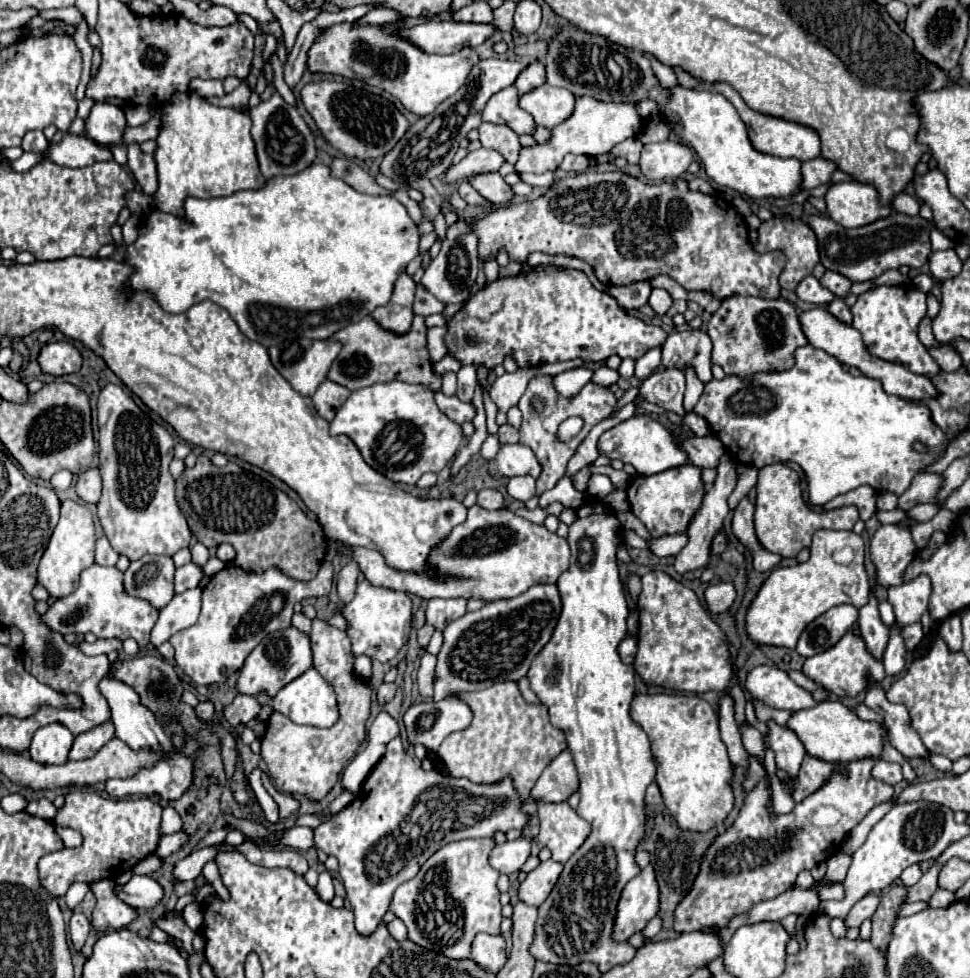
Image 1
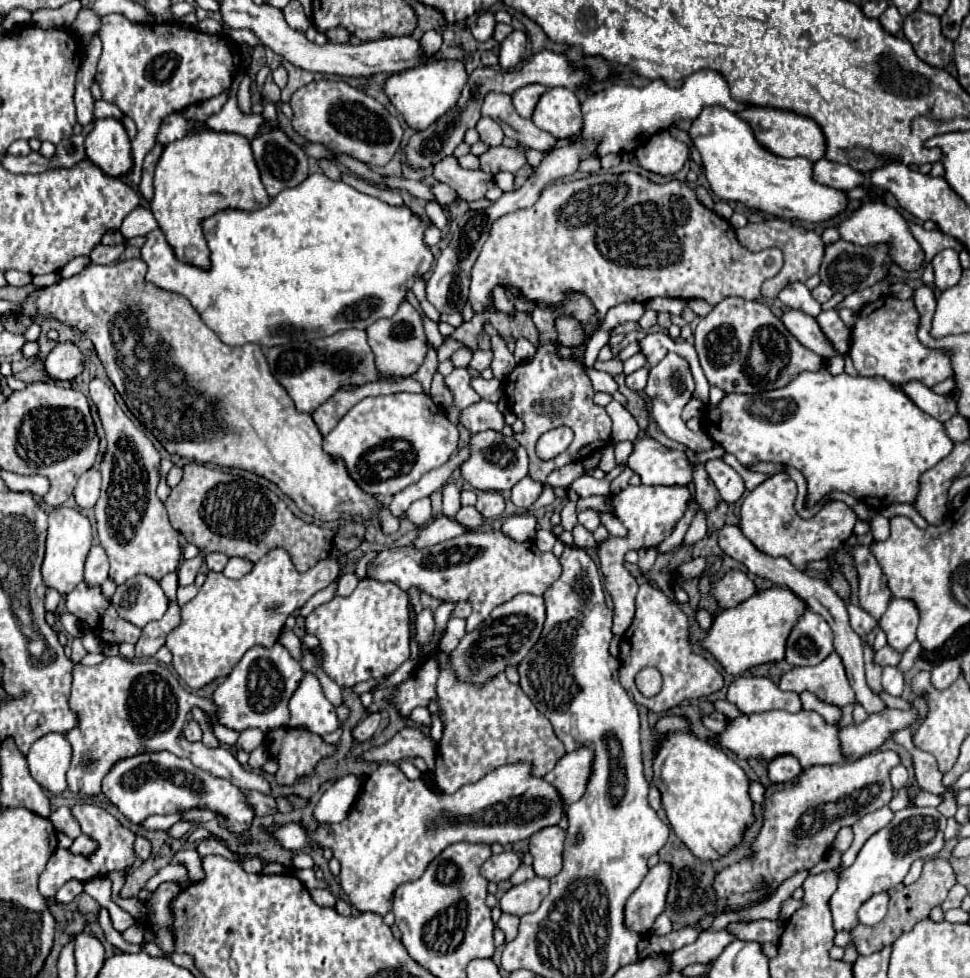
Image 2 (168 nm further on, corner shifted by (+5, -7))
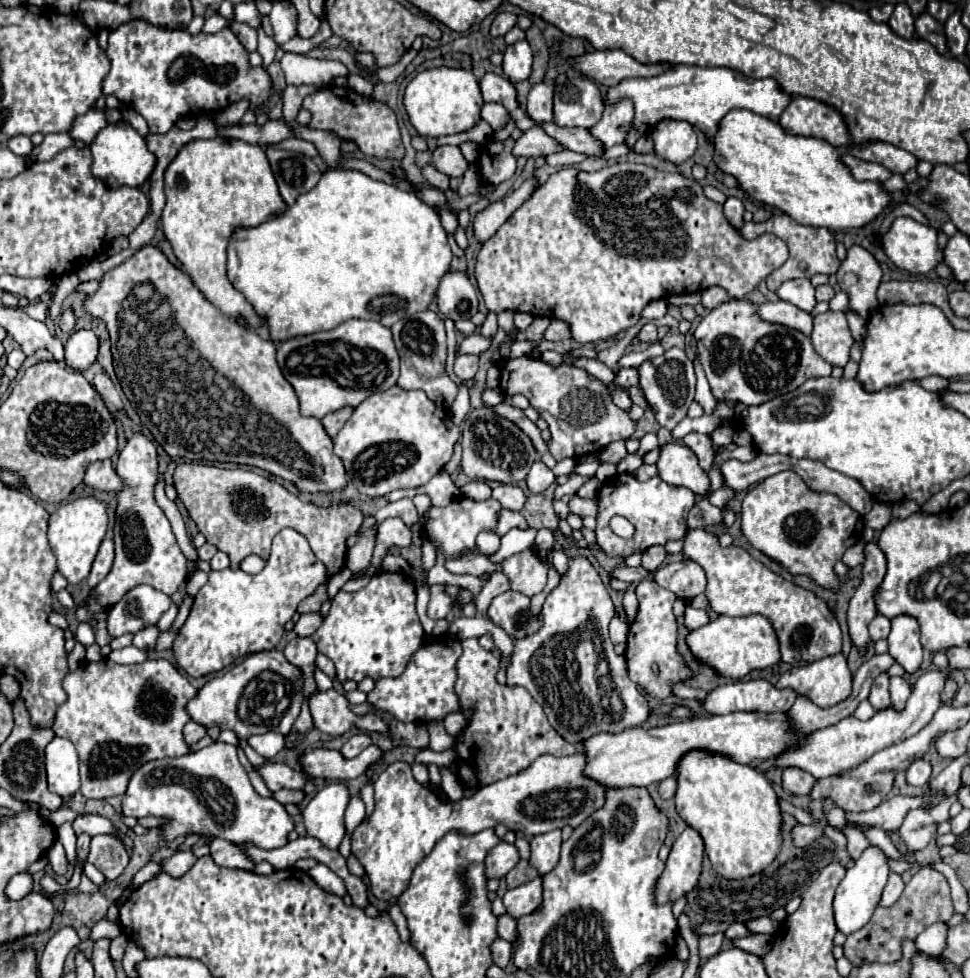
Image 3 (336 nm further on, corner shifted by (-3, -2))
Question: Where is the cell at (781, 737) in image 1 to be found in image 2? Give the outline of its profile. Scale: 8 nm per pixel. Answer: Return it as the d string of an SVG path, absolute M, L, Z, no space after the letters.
M780 755L780 759L772 759L768 767L768 777L772 783L790 781L800 773L802 773L802 767L794 755Z

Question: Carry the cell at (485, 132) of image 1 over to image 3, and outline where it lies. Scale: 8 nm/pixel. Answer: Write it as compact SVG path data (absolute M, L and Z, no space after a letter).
M484 104L482 106L482 120L492 126L492 130L500 130L508 124L510 114L502 104Z

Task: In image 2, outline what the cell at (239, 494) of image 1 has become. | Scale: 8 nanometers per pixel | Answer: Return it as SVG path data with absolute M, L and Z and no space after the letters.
M188 463L184 467L182 481L170 491L164 505L172 527L202 553L220 551L228 557L242 557L250 563L258 563L264 553L274 547L284 547L290 553L294 567L304 573L330 555L334 541L334 533L330 529L298 519L270 489L202 463Z

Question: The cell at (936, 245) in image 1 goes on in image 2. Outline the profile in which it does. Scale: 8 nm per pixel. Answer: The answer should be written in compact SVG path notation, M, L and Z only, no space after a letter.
M862 203L858 209L854 209L846 219L838 223L840 237L856 243L856 245L876 245L876 243L890 243L892 245L892 259L906 271L920 269L924 263L924 251L918 245L918 241L912 237L906 219L886 203Z

